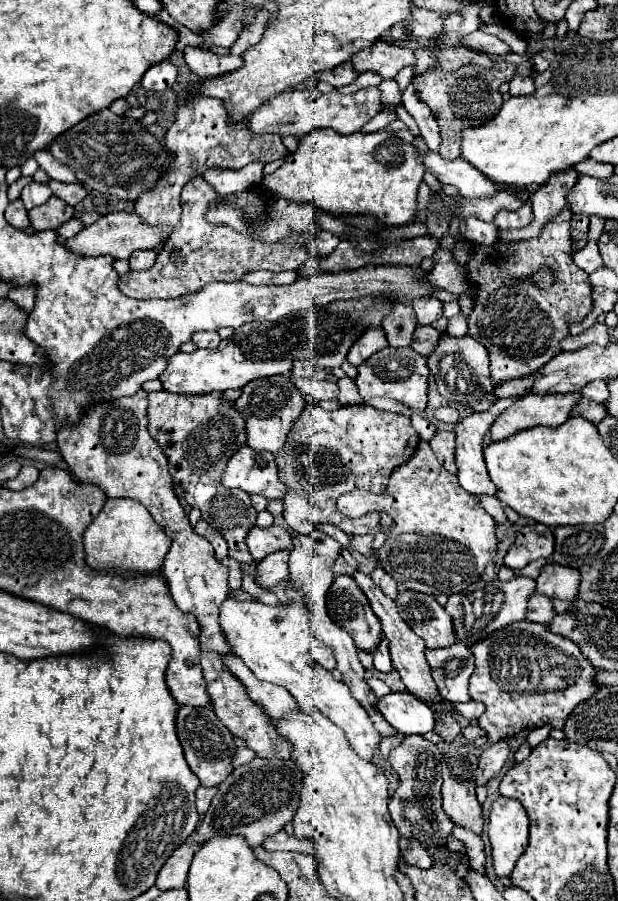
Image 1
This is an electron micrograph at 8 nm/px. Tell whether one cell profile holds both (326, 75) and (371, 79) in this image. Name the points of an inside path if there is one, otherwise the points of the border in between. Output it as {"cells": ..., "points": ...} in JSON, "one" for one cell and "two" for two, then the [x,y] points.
{"cells":"two","points":[[337,88],[340,88],[341,86],[347,86],[347,84],[351,84],[351,82],[354,82],[357,79],[357,76],[359,76],[360,73]]}

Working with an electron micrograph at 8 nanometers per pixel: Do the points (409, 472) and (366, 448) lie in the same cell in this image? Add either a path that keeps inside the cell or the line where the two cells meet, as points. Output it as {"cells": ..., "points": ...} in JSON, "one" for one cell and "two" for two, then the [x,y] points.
{"cells":"two","points":[[341,497],[343,494],[351,493],[354,489],[383,495],[386,492],[386,487],[393,470],[402,466],[411,458],[420,440]]}

